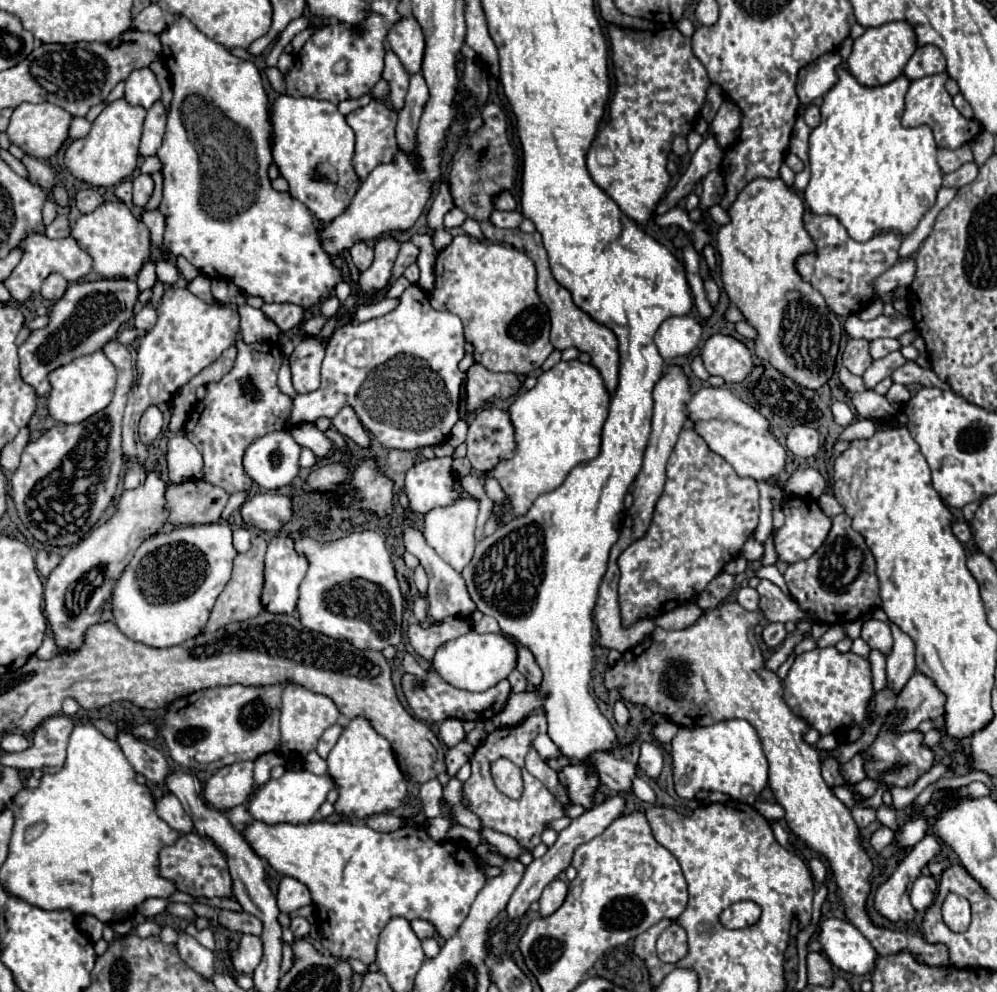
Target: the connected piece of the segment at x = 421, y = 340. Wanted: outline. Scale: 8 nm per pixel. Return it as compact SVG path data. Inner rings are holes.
M410 287L400 295L400 305L388 315L372 319L368 323L352 323L334 331L326 347L326 357L320 373L322 383L318 391L294 397L290 417L284 421L284 427L314 423L320 417L332 419L344 405L350 405L358 411L362 425L384 447L412 451L426 445L440 445L448 439L450 429L460 419L460 385L464 383L466 373L458 369L458 361L464 357L464 345L466 341L460 319L448 311L442 313L432 309L428 295L422 289Z

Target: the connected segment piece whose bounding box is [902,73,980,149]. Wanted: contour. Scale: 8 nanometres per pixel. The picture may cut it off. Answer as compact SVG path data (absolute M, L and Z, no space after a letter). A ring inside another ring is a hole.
M940 73L940 75L930 75L930 77L910 81L910 89L906 93L906 111L902 115L902 125L904 127L928 125L934 131L934 139L936 139L938 147L958 149L964 143L968 143L970 139L976 139L980 135L980 123L960 115L960 111L952 103L952 97L944 89L946 79L948 79L948 75Z

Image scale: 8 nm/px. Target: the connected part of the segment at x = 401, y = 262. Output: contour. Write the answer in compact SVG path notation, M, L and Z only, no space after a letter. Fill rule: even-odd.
M406 241L406 243L400 247L398 259L396 259L396 265L394 265L394 271L392 271L392 281L396 281L396 279L404 273L404 269L406 269L408 265L416 263L418 253L420 253L420 249L418 249L414 243L410 243L410 241Z

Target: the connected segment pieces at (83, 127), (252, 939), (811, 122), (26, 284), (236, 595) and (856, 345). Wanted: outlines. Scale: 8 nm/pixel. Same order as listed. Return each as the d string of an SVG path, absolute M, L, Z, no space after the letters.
M84 117L74 119L72 125L70 125L70 137L72 137L72 139L82 139L82 137L88 135L90 127L92 127L92 123L90 123L88 119L84 119Z
M242 935L238 949L232 955L238 973L252 973L262 959L262 939L256 935Z
M810 105L804 113L804 121L810 129L816 129L820 125L820 107L818 105Z
M30 235L18 247L24 249L24 257L18 263L18 267L12 271L12 275L4 281L4 285L8 287L8 291L12 293L12 297L16 301L26 301L30 295L38 293L44 279L50 273L60 273L60 275L64 275L66 281L74 283L74 281L80 281L82 277L86 277L92 271L92 257L86 251L82 251L72 237L48 239L46 235Z
M254 537L250 551L236 557L232 579L228 581L228 585L220 593L220 597L218 597L214 609L212 609L206 631L218 631L218 629L222 629L230 623L248 621L264 609L262 603L260 603L260 593L262 593L262 587L264 587L264 553L266 553L266 541L262 537Z
M850 339L848 345L846 345L846 349L844 349L842 363L848 367L850 373L864 375L864 371L872 363L872 357L870 357L870 341L866 341L866 339Z

